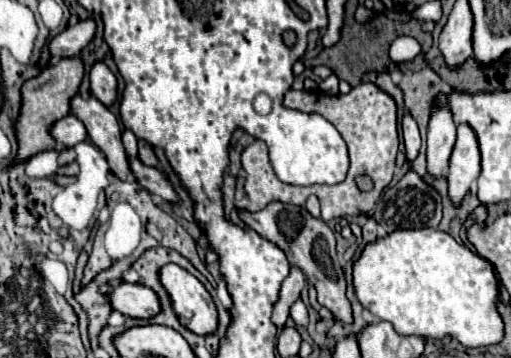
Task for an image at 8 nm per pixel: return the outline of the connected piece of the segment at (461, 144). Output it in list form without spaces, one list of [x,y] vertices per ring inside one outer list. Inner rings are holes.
[[[467,124],[457,126],[457,144],[451,154],[451,164],[447,170],[447,184],[449,184],[449,198],[455,206],[463,202],[469,194],[471,182],[477,180],[481,172],[479,164],[479,146],[475,132]]]

